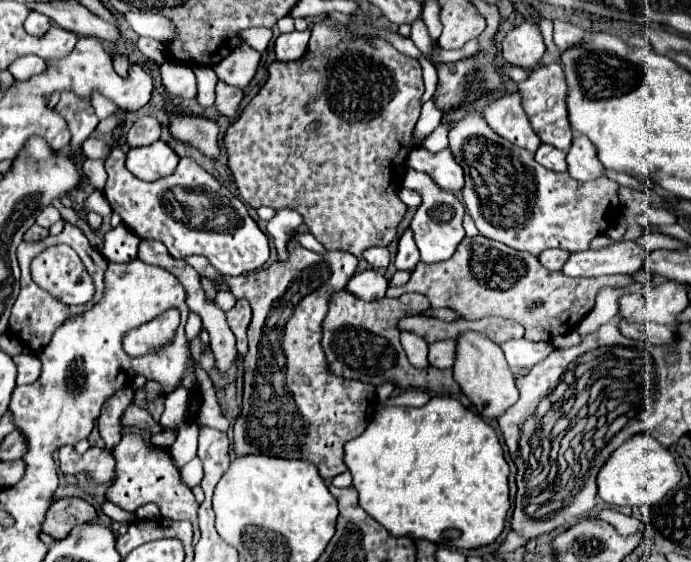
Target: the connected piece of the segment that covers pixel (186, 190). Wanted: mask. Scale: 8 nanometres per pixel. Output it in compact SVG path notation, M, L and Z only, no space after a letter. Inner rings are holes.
M98 93L92 95L92 107L100 120L110 115L118 117L118 125L112 131L112 139L116 145L106 159L108 181L104 187L104 195L110 201L112 211L122 217L124 225L132 233L136 233L140 239L162 241L168 247L170 255L176 259L186 255L204 255L210 265L224 275L244 275L256 271L268 261L268 237L248 215L248 209L240 201L240 197L232 195L230 189L220 185L200 165L194 165L192 159L182 159L172 175L166 175L154 183L146 183L134 177L124 165L126 153L120 149L118 143L126 125L126 111ZM196 193L202 193L208 199L208 205L198 211L194 211L194 205L190 203L190 197Z

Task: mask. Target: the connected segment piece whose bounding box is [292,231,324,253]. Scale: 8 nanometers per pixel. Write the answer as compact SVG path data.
M296 231L296 233L292 235L292 239L296 239L296 241L298 241L302 247L306 247L306 249L320 251L320 253L324 251L324 247L322 247L322 245L320 245L312 235L310 235L310 231L304 231L304 233L302 233L302 231Z

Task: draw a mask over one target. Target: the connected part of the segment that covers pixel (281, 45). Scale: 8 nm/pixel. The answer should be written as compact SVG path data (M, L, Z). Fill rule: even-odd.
M292 31L292 33L284 33L276 39L274 43L274 51L276 51L276 59L278 61L294 61L300 59L306 49L308 49L308 39L310 39L310 31Z

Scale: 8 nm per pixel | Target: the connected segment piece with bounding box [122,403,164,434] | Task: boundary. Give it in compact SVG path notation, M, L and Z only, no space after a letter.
M130 403L122 415L122 427L130 427L130 425L136 425L140 429L150 429L152 434L164 431L160 424L150 417L150 413L138 407L136 403Z

